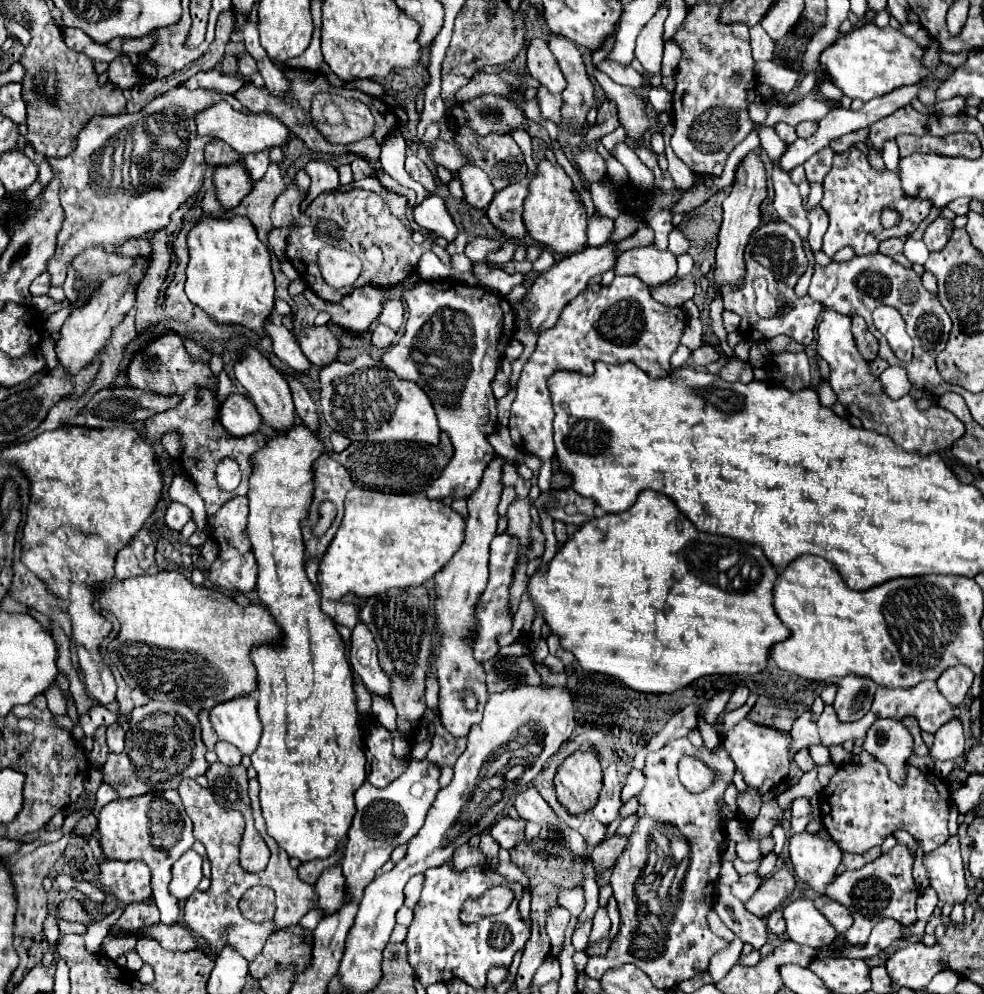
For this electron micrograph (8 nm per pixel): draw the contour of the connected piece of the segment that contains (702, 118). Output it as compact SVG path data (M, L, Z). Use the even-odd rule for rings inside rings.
M698 3L690 9L686 23L674 35L674 41L682 47L684 55L676 69L676 89L674 89L674 101L672 101L674 135L670 139L670 145L674 153L690 167L690 171L698 175L700 173L720 175L724 171L732 145L740 143L752 131L752 125L754 125L746 113L744 95L742 95L752 85L752 63L754 63L752 51L750 51L748 25L744 23L720 25L718 17L720 17L718 7L712 7L708 3Z

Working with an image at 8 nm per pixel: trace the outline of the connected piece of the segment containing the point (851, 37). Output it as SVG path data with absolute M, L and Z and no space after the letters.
M868 21L858 29L842 33L834 43L830 43L820 53L820 65L826 69L830 81L842 89L846 97L870 101L900 85L912 85L924 77L924 69L920 65L922 53L924 49L900 29L880 29L874 21Z

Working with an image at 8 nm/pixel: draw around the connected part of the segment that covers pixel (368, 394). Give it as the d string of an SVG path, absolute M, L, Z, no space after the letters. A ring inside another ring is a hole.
M358 355L352 363L330 363L320 371L320 405L326 423L350 441L424 441L438 443L440 427L428 395L412 381L400 381L386 365L370 355Z

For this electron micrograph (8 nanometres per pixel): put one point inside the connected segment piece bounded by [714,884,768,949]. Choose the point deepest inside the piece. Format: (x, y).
(748, 927)

